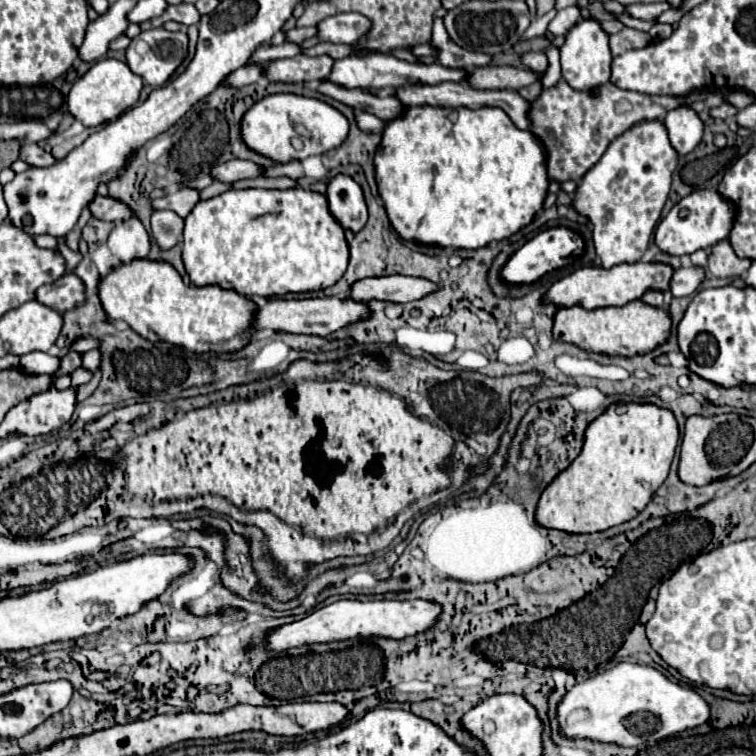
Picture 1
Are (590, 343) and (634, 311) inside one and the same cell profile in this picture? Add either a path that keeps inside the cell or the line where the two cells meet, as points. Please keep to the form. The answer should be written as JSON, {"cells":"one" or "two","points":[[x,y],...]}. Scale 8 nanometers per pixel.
{"cells":"one","points":[[606,334]]}

